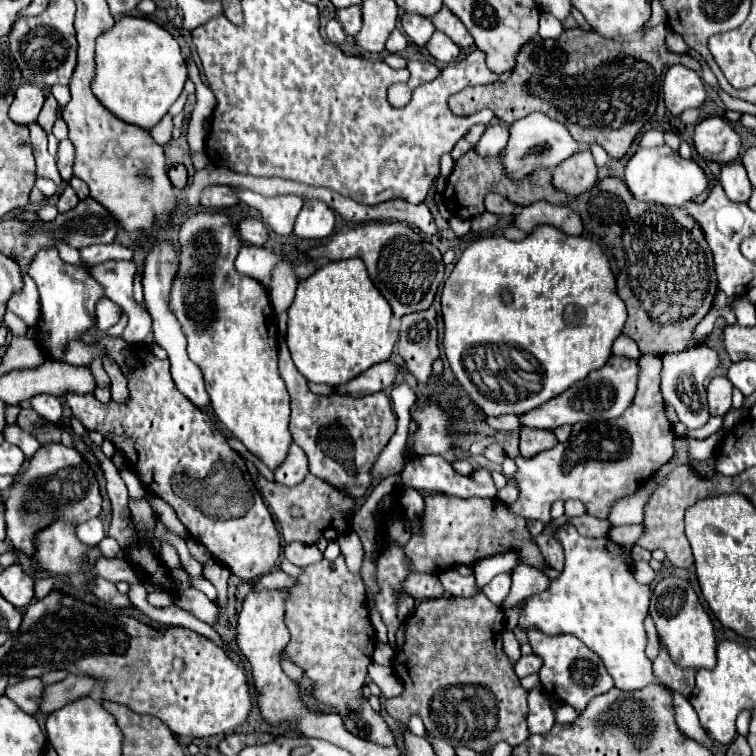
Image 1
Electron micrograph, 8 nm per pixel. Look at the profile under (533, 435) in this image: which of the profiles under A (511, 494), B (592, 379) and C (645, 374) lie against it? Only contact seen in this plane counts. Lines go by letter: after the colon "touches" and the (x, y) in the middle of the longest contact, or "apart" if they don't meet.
A: apart
B: touches (537, 428)
C: touches (539, 452)

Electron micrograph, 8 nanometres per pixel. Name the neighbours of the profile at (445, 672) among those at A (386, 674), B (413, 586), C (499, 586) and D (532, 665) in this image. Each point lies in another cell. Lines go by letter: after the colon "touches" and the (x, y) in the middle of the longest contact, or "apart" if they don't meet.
A: touches (401, 681)
B: touches (431, 599)
C: touches (490, 601)
D: touches (514, 670)

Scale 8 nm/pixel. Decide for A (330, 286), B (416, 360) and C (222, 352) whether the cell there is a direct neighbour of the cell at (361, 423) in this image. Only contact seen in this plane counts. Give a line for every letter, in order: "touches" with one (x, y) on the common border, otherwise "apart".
A: touches (293, 361)
B: apart
C: touches (287, 392)

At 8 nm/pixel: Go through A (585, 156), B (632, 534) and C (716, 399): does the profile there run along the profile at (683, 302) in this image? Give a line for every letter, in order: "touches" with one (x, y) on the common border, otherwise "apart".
A: touches (584, 191)
B: apart
C: apart

